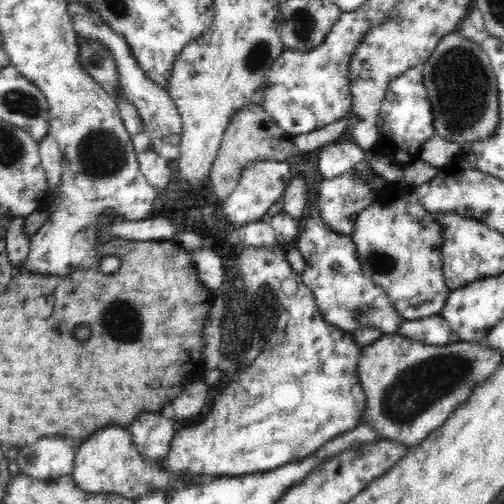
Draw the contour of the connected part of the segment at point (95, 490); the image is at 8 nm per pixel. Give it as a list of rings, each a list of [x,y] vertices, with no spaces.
[[[120,426],[102,428],[76,449],[71,475],[74,477],[76,485],[88,494],[116,493],[134,500],[153,490],[179,490],[188,485],[197,485],[192,481],[194,476],[171,474],[171,472],[167,476],[166,471],[160,465],[147,463],[138,454],[136,445],[132,442],[130,428],[120,428]]]

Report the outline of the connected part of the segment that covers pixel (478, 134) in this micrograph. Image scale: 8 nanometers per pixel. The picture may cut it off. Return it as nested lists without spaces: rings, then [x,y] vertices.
[[[460,32],[444,35],[421,67],[432,107],[432,124],[438,136],[462,148],[466,142],[486,140],[496,134],[494,130],[500,122],[496,75],[481,45],[462,37]]]

